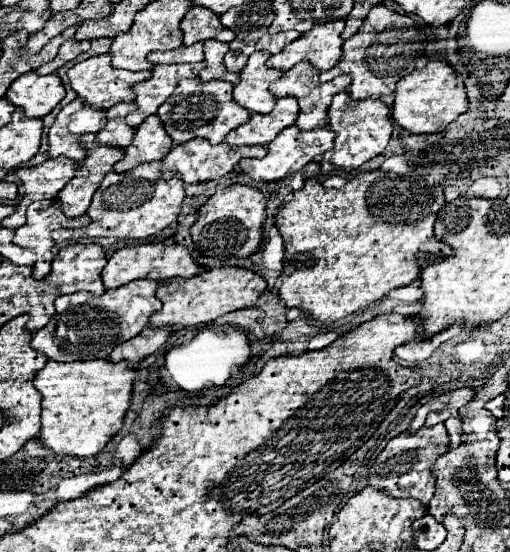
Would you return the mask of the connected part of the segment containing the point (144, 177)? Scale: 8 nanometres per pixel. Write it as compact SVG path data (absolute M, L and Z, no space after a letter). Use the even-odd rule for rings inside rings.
M144 163L128 173L110 171L100 189L92 197L92 205L88 207L90 225L78 229L57 229L52 231L52 239L56 244L78 239L98 239L98 237L116 237L116 239L146 239L158 235L170 223L176 221L180 213L180 205L184 201L184 187L180 177L172 171L160 171L160 163Z

